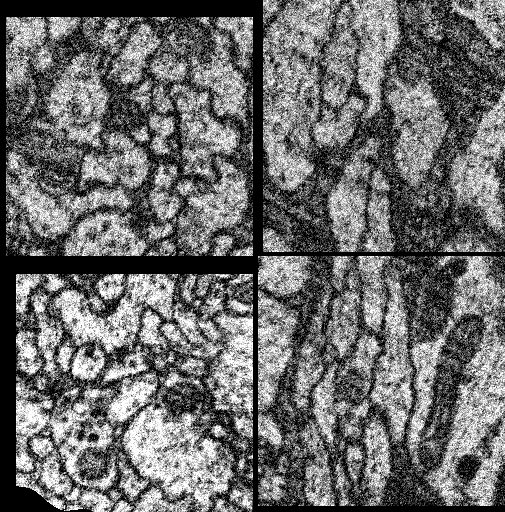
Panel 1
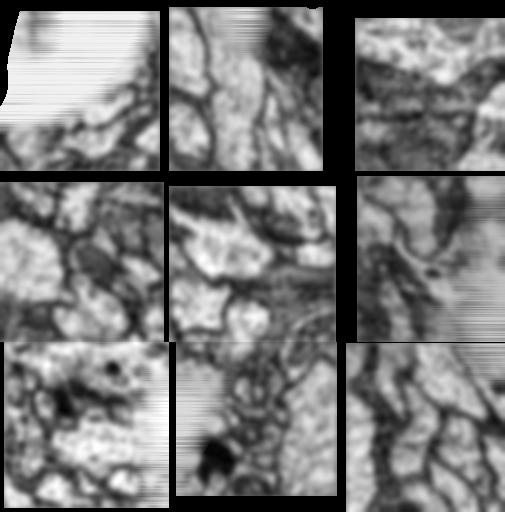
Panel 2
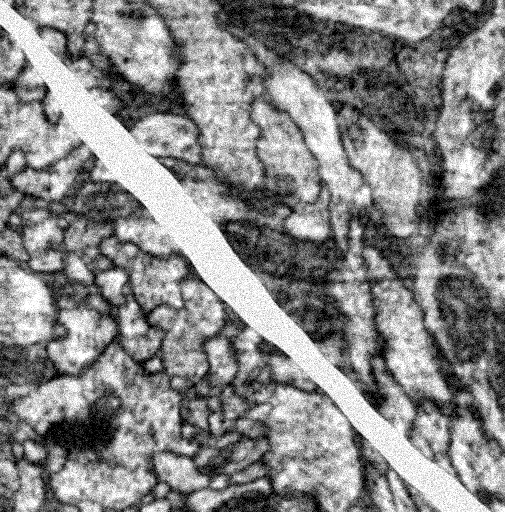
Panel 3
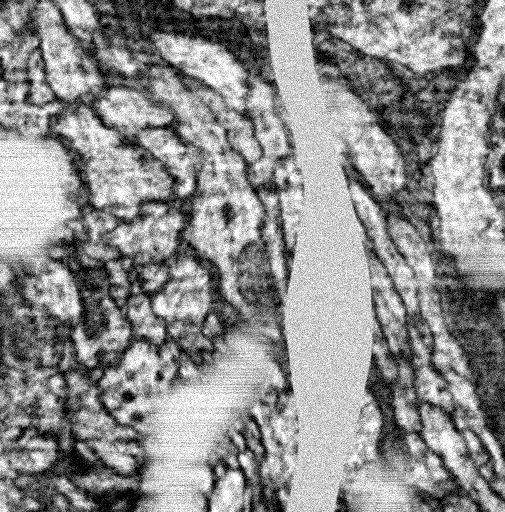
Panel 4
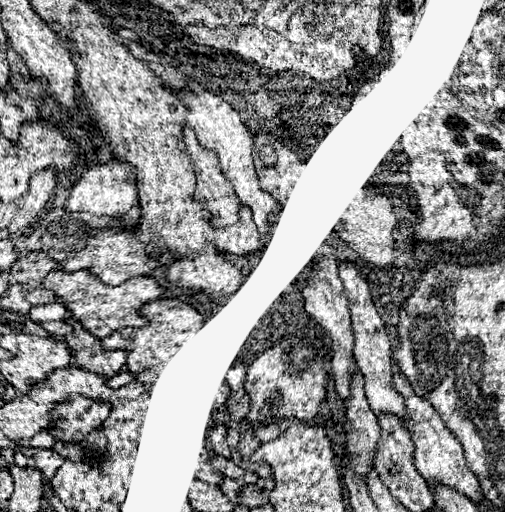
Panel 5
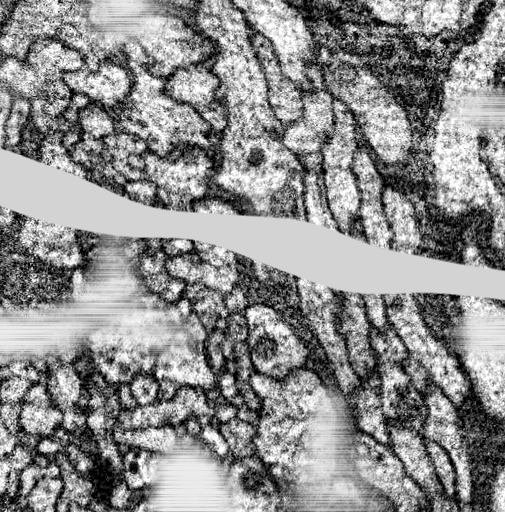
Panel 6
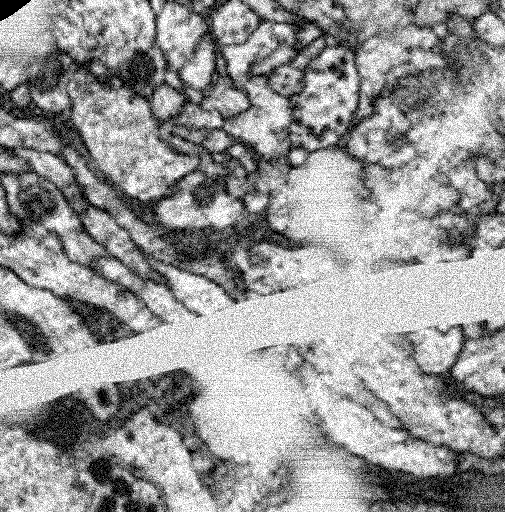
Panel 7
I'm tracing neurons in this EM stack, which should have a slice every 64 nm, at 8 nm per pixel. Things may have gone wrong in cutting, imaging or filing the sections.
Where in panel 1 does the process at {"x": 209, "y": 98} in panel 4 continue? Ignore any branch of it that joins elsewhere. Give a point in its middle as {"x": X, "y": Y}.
{"x": 338, "y": 59}

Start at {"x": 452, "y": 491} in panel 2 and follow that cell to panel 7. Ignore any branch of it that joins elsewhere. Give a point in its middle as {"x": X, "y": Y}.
{"x": 53, "y": 168}

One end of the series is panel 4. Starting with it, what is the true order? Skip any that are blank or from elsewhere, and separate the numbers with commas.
4, 6, 7, 1, 5, 3, 2

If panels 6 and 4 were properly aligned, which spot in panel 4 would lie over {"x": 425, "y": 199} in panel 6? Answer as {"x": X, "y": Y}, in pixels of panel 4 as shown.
{"x": 435, "y": 233}

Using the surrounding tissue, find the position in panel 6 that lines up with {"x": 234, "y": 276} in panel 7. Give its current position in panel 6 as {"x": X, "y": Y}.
{"x": 310, "y": 196}

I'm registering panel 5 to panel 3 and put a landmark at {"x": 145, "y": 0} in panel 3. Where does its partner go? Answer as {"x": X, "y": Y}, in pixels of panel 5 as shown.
{"x": 54, "y": 9}

